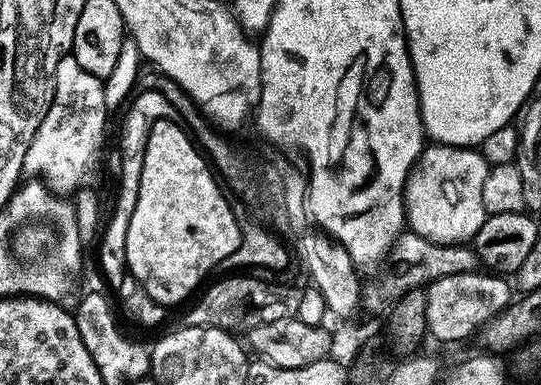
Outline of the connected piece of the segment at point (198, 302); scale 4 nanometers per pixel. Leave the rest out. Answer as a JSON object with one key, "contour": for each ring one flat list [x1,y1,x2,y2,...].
{"contour":[[222,275,222,280,215,281,209,289,206,287,188,305,190,308,182,314,181,321,179,321,180,327,222,328,224,332,245,334,255,326,263,326,263,322,294,319,299,310,299,302,303,302,302,289,300,287,292,288,289,284,268,284,267,281,260,280,257,276,260,275]]}

